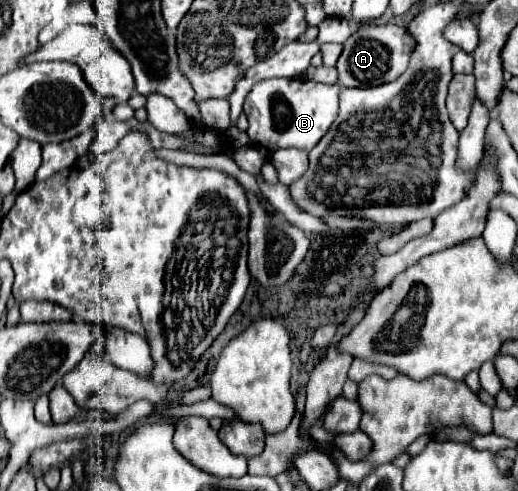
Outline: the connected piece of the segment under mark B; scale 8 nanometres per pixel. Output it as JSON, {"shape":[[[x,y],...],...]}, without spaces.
{"shape":[[[274,77],[258,81],[244,101],[250,147],[256,147],[266,155],[282,147],[298,147],[310,151],[338,117],[338,93],[340,85],[314,83],[306,79]]]}

